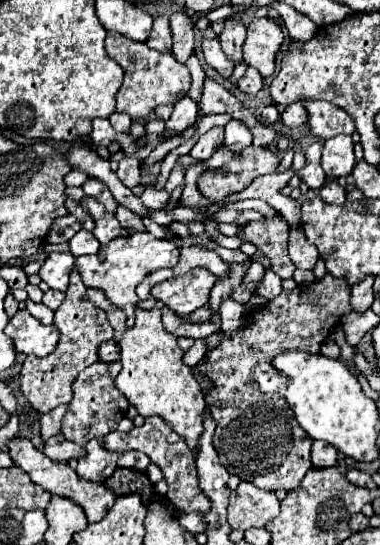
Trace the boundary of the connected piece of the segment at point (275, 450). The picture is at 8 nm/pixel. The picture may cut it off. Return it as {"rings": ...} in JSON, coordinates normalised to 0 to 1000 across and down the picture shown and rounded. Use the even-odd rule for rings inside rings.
{"rings":[[[858,505],[811,527],[742,534],[689,571],[653,574],[642,596],[611,615],[584,615],[574,637],[532,659],[521,684],[558,703],[558,714],[542,721],[553,761],[568,772],[558,813],[605,872],[700,901],[784,897],[800,872],[821,861],[821,806],[784,780],[747,732],[753,706],[742,706],[737,684],[716,673],[716,659],[774,640],[821,651],[842,648],[847,626],[895,596],[889,589],[916,571],[926,571],[916,523]]]}

